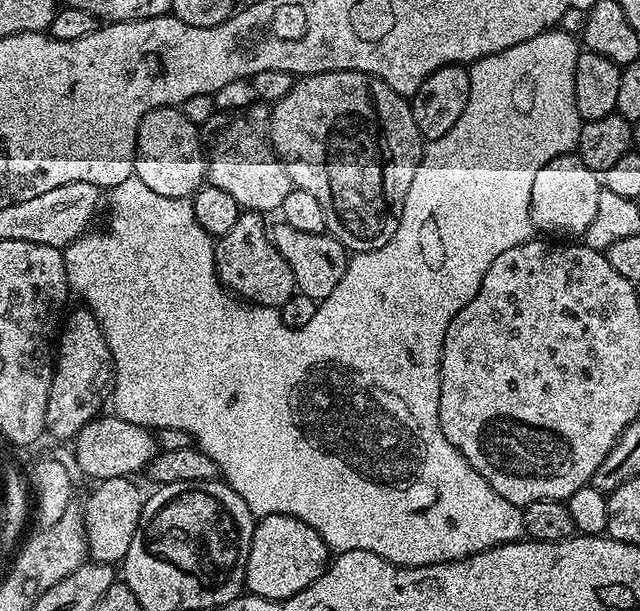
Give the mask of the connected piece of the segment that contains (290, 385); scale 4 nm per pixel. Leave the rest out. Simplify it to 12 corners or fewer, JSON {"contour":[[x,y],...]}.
{"contour":[[581,42],[471,62],[301,329],[135,176],[62,252],[115,416],[336,553],[525,536],[442,435],[454,315],[577,148]]}

